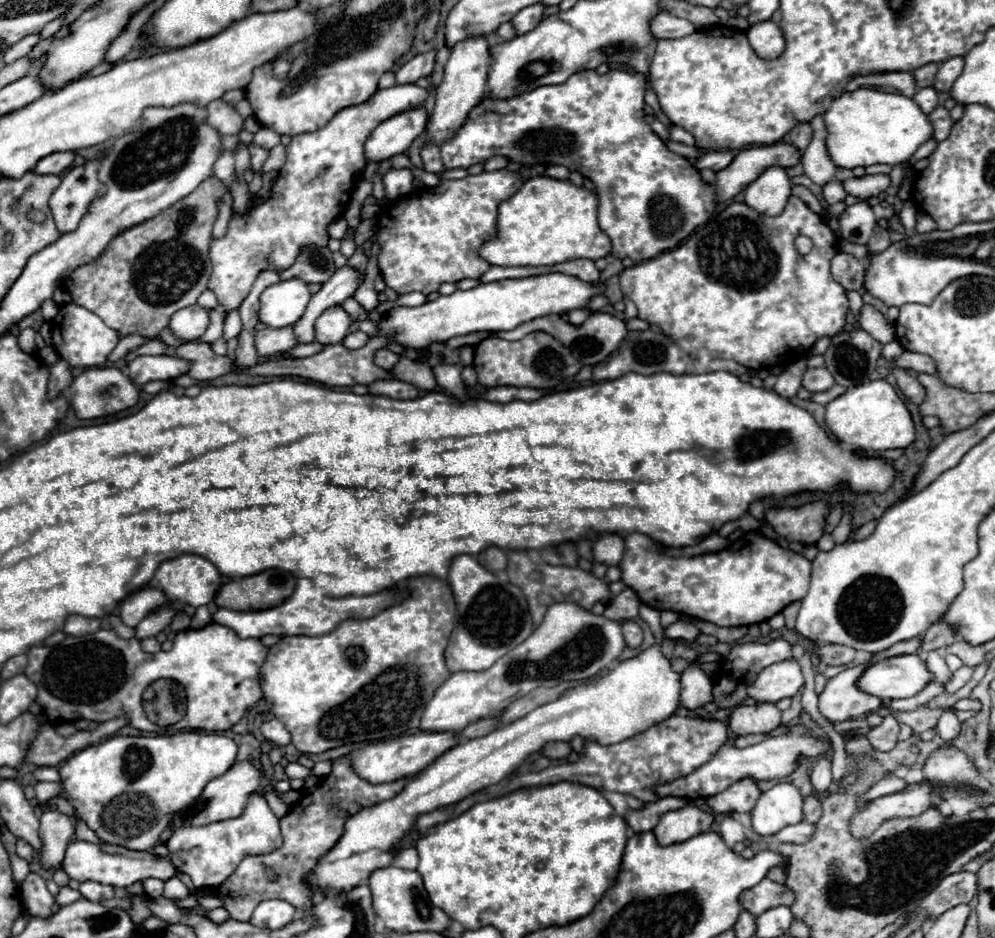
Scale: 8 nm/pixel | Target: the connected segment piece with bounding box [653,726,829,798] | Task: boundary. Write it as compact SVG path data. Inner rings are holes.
M793 726L789 734L785 736L777 736L777 738L767 738L759 744L753 744L753 746L747 746L747 748L737 748L733 746L733 738L729 738L721 748L719 752L707 762L703 764L701 768L697 768L693 774L689 776L683 776L683 778L677 778L669 784L657 784L653 788L653 792L657 796L679 796L679 798L709 798L709 796L715 796L723 790L727 790L733 782L745 778L745 776L751 776L755 780L773 780L773 778L785 778L787 774L791 774L795 768L797 768L797 758L799 754L801 756L815 756L823 750L829 748L829 742L827 740L815 740L811 736L805 736L805 728L803 726Z

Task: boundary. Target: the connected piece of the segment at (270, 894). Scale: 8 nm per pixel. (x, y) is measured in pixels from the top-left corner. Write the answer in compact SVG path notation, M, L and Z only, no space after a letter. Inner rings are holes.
M341 756L333 760L333 770L327 774L319 786L305 794L289 814L281 818L281 832L283 832L283 846L265 856L247 856L239 868L217 888L217 896L223 902L223 908L229 912L231 920L249 922L253 908L271 898L285 900L293 904L299 912L305 912L313 906L313 898L317 894L325 894L311 886L307 880L313 874L317 862L339 842L343 836L345 820L357 814L361 808L379 804L383 800L391 800L397 796L409 778L401 778L387 784L369 784L367 780L359 778L349 764L349 756Z

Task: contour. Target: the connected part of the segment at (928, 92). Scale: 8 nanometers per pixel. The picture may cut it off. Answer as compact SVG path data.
M921 88L921 90L917 90L913 100L915 100L915 104L925 114L929 114L929 112L933 112L933 108L937 108L937 92L933 88Z

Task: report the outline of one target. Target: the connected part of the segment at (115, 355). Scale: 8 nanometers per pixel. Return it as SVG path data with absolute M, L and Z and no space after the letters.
M129 334L129 336L125 336L125 338L121 338L121 342L117 344L117 348L111 352L108 357L110 362L116 362L119 358L125 358L129 352L133 352L133 350L137 350L141 344L145 344L149 338L145 338L145 336L137 336L137 334Z

